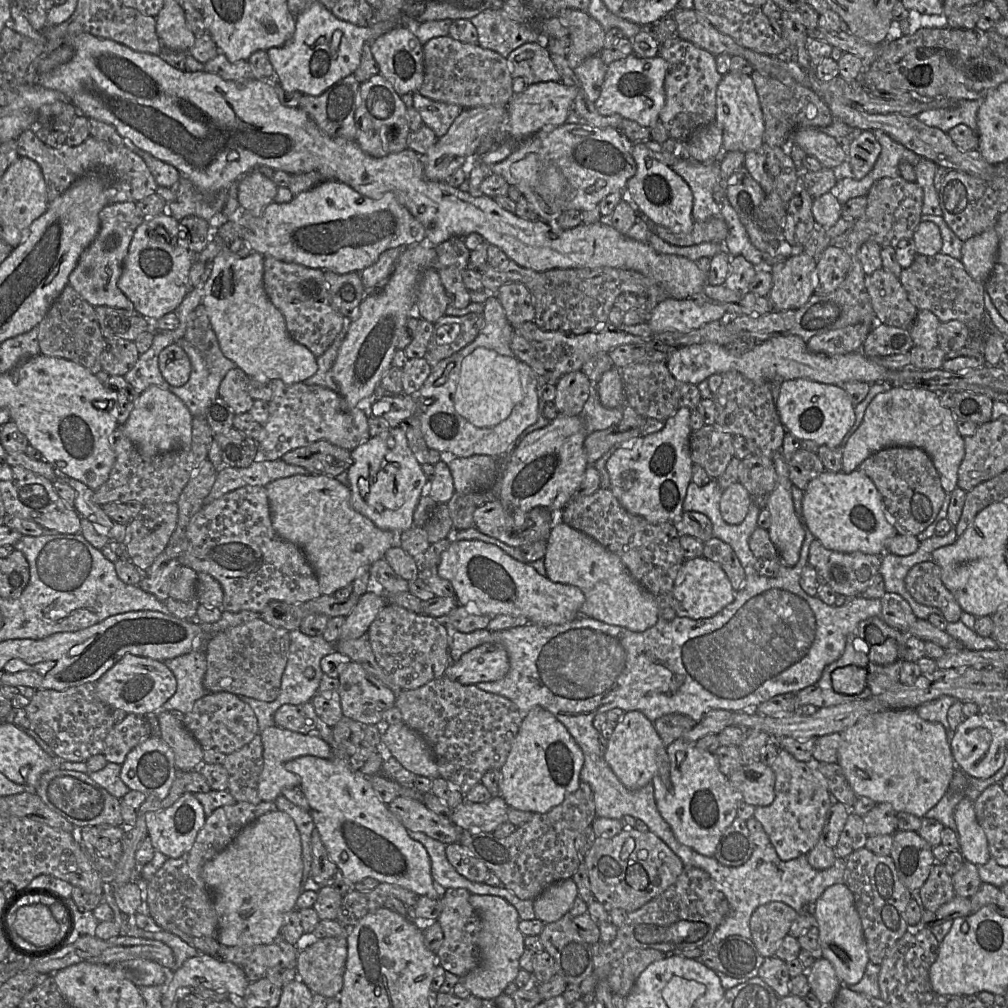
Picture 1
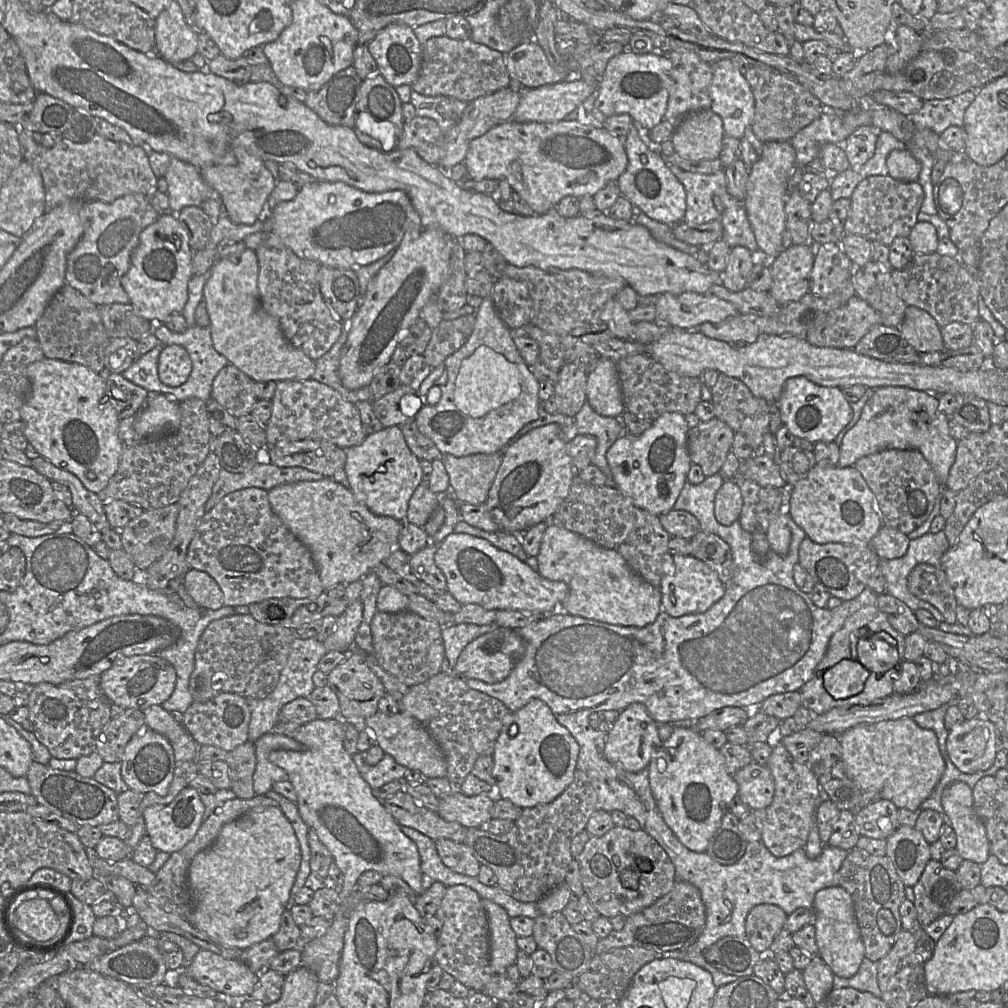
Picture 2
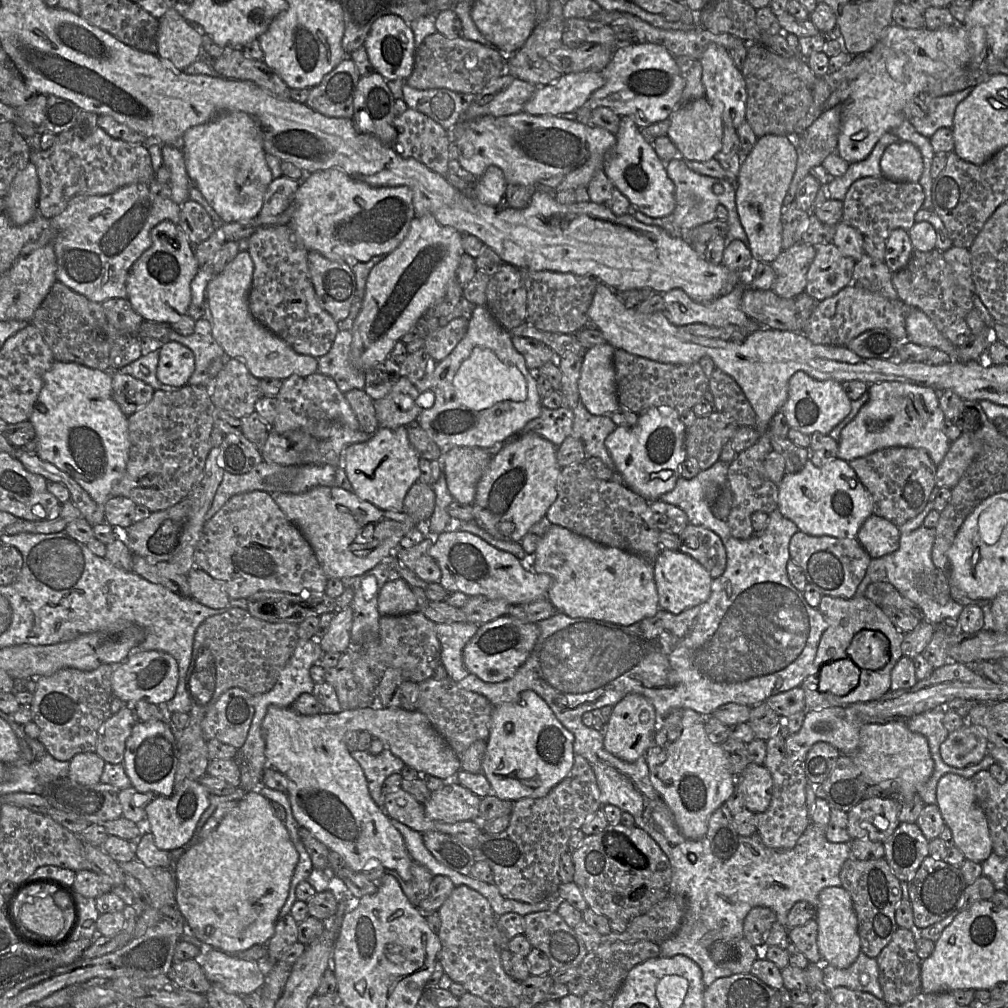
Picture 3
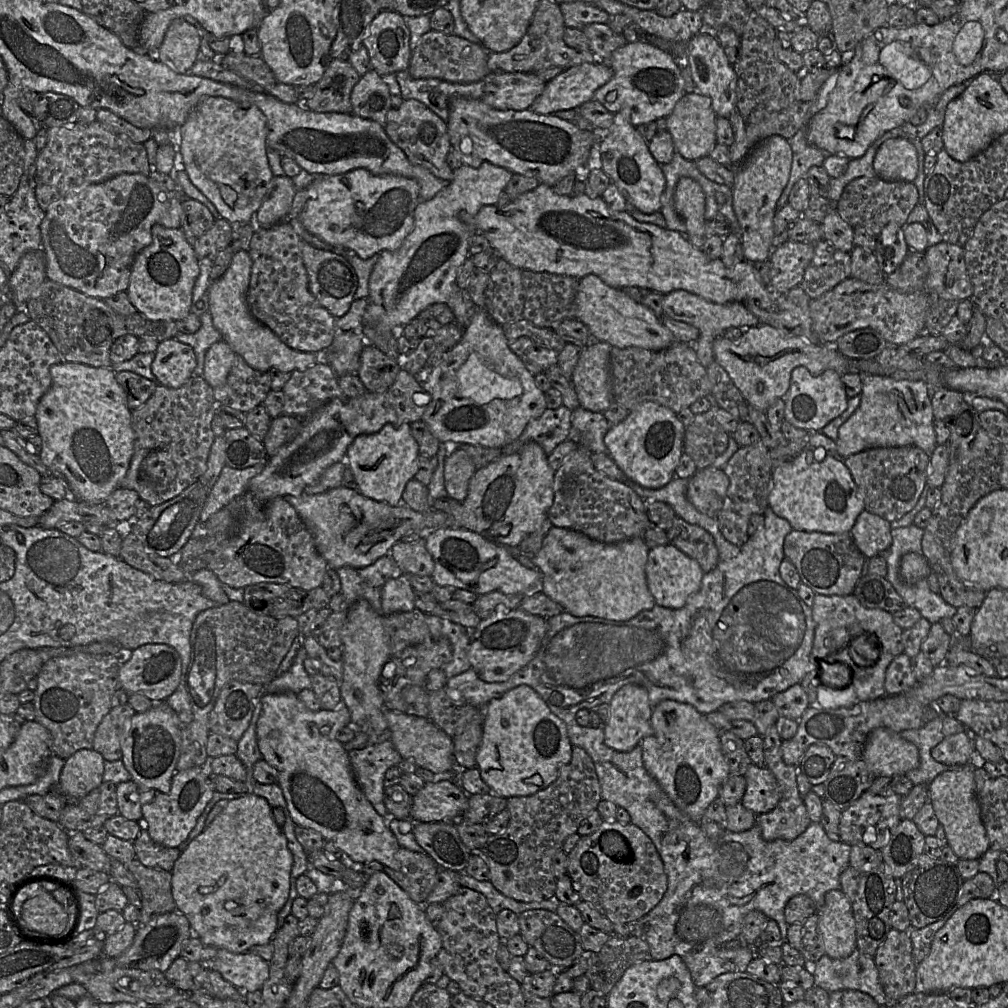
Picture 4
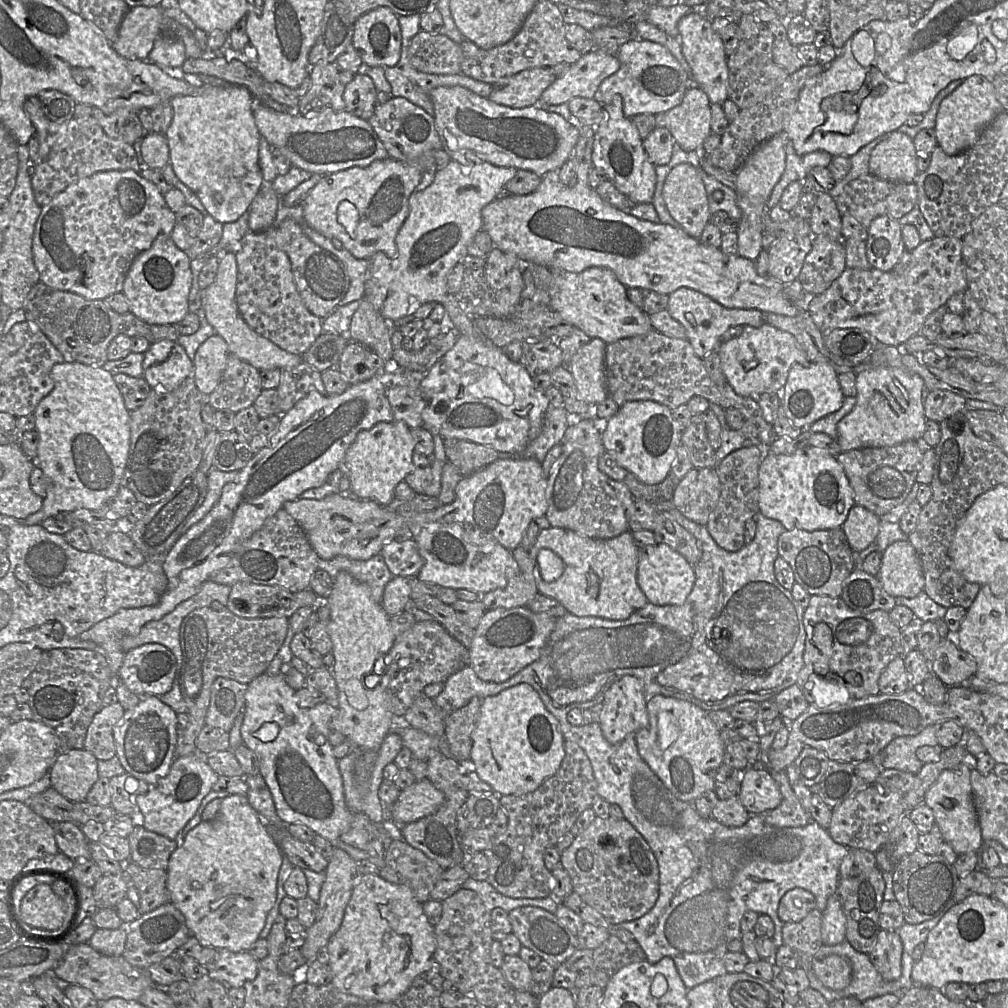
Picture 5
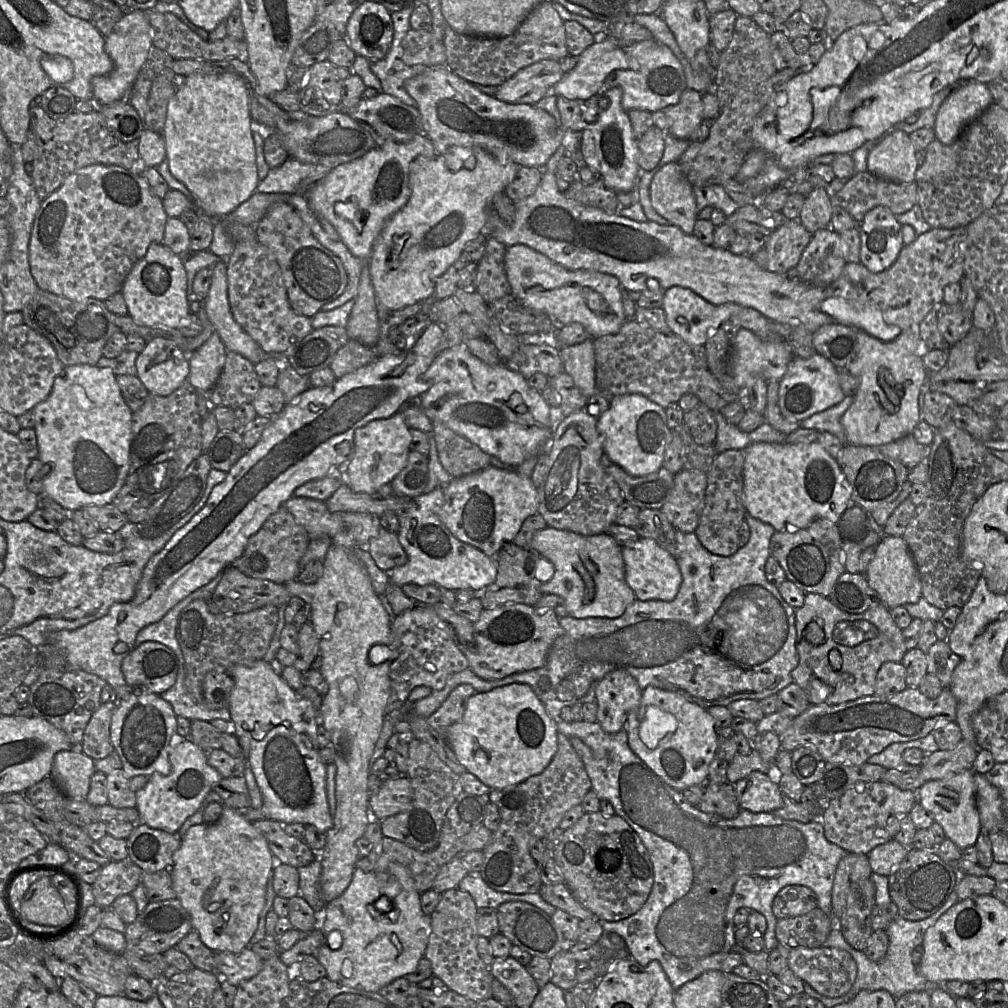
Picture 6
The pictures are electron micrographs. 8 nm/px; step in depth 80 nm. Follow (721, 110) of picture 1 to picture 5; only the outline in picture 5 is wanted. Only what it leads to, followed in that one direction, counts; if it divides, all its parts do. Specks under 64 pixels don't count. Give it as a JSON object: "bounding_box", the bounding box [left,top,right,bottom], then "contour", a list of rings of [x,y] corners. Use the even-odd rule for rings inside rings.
{"bounding_box":[678,8,728,104],"contour":[[[702,8],[699,11],[691,12],[688,15],[682,17],[678,23],[679,41],[682,46],[683,55],[689,64],[694,79],[698,83],[698,86],[707,94],[711,104],[722,104],[728,99],[728,66],[727,55],[724,50],[724,46],[720,36],[713,30],[711,20],[709,20],[704,14]]]}

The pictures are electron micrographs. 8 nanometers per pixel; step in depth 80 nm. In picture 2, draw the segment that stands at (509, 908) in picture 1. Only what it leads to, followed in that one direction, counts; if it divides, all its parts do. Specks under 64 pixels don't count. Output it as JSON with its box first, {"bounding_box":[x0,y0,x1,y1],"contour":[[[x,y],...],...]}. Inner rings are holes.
{"bounding_box":[482,898,518,974],"contour":[[[482,898],[489,925],[489,960],[493,973],[506,974],[507,967],[515,964],[518,947],[517,935],[510,926],[510,916],[497,903]]]}

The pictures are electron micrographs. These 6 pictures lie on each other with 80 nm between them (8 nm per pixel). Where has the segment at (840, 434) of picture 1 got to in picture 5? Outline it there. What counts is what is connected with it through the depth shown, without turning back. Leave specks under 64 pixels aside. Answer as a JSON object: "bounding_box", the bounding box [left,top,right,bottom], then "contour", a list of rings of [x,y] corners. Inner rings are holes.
{"bounding_box":[782,362,845,428],"contour":[[[810,362],[808,365],[794,364],[788,374],[787,381],[782,389],[782,406],[787,418],[799,428],[809,428],[815,421],[839,410],[844,403],[845,396],[840,387],[838,373],[828,363]]]}

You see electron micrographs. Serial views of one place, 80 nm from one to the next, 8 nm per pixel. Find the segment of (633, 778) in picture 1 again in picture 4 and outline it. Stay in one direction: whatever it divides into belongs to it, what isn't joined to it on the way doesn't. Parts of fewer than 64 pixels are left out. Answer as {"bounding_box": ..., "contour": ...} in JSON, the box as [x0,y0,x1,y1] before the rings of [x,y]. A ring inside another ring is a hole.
{"bounding_box":[603,684,652,752],"contour":[[[626,684],[612,697],[609,716],[603,724],[605,744],[628,752],[651,734],[652,706],[648,691],[637,684]]]}

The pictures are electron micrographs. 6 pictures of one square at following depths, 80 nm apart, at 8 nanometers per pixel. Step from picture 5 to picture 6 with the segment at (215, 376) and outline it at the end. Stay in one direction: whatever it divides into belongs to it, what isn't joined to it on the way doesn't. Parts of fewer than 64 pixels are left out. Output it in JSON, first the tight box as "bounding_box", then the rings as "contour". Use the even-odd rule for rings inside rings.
{"bounding_box":[188,333,227,395],"contour":[[[217,333],[189,359],[190,373],[188,380],[196,391],[207,395],[218,381],[226,361],[227,349]]]}

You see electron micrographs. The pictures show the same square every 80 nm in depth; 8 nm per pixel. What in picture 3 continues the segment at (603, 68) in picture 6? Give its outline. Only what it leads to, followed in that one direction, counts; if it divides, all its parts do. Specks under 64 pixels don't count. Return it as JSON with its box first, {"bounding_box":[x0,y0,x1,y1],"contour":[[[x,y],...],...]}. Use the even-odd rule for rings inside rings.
{"bounding_box":[523,71,605,116],"contour":[[[596,71],[562,74],[556,81],[537,87],[523,111],[530,115],[550,116],[575,112],[605,82],[604,75]]]}

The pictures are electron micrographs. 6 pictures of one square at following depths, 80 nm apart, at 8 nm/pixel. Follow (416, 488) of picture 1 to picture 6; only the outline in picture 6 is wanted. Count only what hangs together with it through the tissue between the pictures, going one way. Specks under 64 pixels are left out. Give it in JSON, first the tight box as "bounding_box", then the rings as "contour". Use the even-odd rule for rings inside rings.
{"bounding_box":[346,412,411,495],"contour":[[[400,412],[387,419],[373,420],[365,426],[357,428],[354,432],[352,453],[346,461],[346,471],[349,478],[349,487],[356,493],[367,493],[374,495],[378,489],[390,482],[401,472],[408,461],[408,454],[411,451],[410,428],[405,423]]]}

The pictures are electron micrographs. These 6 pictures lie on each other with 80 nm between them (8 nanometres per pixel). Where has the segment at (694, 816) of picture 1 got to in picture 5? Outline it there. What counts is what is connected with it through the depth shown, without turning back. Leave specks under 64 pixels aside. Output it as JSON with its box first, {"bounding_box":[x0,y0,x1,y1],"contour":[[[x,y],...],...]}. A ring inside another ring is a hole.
{"bounding_box":[634,694,724,803],"contour":[[[656,694],[647,700],[648,725],[634,735],[638,752],[651,770],[659,777],[668,790],[684,802],[693,803],[695,799],[714,788],[714,778],[724,763],[724,750],[720,731],[709,718],[708,712],[692,702]]]}

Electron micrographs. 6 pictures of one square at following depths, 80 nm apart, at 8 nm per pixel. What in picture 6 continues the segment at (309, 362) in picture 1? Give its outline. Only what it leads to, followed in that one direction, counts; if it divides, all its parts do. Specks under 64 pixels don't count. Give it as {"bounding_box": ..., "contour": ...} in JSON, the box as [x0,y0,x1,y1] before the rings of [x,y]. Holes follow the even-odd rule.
{"bounding_box":[205,261,270,364],"contour":[[[220,261],[214,267],[212,282],[205,298],[208,320],[230,352],[235,352],[257,364],[270,357],[235,321],[228,299],[227,263]]]}

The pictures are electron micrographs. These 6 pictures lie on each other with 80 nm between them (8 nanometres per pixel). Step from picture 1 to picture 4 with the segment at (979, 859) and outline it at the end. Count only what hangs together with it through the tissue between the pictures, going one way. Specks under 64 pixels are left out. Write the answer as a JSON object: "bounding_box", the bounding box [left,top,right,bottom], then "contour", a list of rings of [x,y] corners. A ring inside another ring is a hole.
{"bounding_box":[928,765,990,860],"contour":[[[963,765],[958,770],[945,771],[938,775],[928,786],[928,801],[944,827],[948,845],[959,859],[979,860],[989,849],[990,843],[981,821],[980,806],[975,794],[973,766]]]}

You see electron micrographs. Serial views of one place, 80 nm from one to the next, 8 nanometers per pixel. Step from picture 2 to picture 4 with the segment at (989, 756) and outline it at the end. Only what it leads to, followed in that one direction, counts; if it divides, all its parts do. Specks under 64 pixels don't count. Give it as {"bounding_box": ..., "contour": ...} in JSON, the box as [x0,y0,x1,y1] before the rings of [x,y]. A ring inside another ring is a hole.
{"bounding_box":[931,730,975,765],"contour":[[[965,730],[948,737],[931,750],[932,757],[946,765],[967,765],[975,760],[974,736]]]}

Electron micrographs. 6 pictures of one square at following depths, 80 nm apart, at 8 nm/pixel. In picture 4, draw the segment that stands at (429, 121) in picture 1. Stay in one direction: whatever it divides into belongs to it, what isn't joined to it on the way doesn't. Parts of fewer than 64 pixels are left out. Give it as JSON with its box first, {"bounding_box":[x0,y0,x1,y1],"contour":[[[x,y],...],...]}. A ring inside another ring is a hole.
{"bounding_box":[395,70,484,122],"contour":[[[409,70],[395,74],[403,100],[421,102],[443,121],[447,122],[449,107],[454,98],[481,99],[484,80],[471,83],[452,83],[438,78],[413,78]]]}

